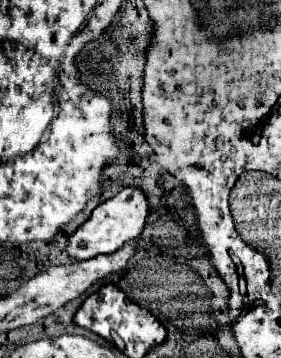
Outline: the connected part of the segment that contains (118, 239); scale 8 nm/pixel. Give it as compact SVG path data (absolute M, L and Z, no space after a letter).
M124 187L116 197L100 203L92 211L90 219L82 223L72 235L68 235L68 243L66 243L68 257L82 261L82 259L96 257L100 253L112 253L120 249L124 243L134 241L142 233L146 215L148 215L148 203L146 203L144 193L134 187Z

